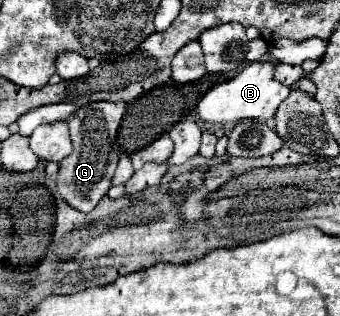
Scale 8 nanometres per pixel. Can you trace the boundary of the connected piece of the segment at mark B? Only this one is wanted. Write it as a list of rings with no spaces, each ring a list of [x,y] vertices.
[[[256,61],[246,65],[230,81],[214,85],[198,103],[198,115],[210,123],[238,123],[242,119],[272,119],[278,105],[288,97],[290,87],[274,79],[276,65],[272,61]]]

